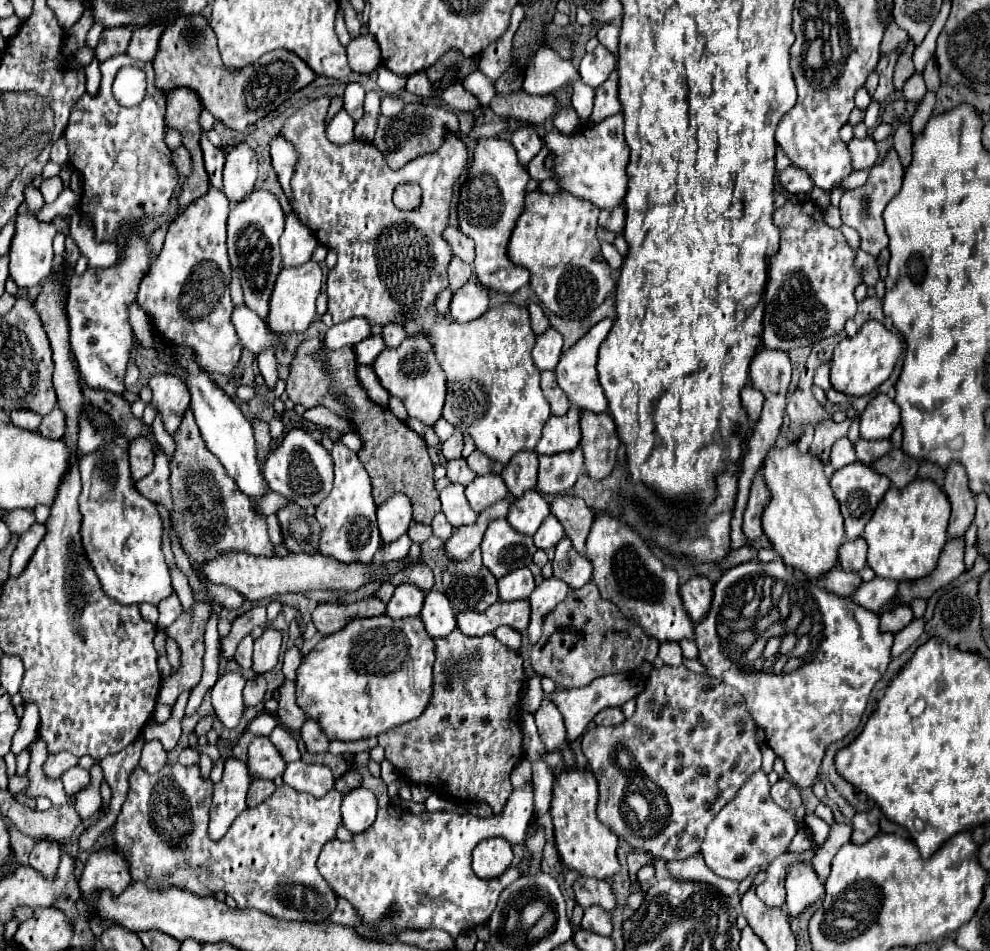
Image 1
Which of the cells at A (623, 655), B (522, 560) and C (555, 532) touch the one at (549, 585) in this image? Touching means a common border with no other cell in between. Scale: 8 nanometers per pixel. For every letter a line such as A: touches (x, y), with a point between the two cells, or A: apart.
A: touches (549, 613)
B: apart
C: apart

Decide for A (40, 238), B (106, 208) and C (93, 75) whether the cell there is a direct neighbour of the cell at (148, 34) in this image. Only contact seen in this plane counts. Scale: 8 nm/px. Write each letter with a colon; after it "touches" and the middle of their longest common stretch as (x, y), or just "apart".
A: apart
B: touches (137, 59)
C: apart

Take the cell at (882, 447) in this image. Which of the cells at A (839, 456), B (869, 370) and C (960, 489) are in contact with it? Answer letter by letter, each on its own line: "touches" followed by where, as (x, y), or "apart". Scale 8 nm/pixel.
A: touches (855, 452)
B: apart
C: apart

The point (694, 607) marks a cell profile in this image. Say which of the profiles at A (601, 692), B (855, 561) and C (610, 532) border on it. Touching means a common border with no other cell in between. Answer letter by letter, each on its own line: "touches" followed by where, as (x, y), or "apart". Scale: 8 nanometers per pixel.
A: apart
B: apart
C: touches (684, 606)

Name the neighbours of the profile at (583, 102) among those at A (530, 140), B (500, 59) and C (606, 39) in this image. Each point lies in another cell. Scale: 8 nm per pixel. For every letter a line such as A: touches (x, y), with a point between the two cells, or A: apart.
A: apart
B: apart
C: apart

